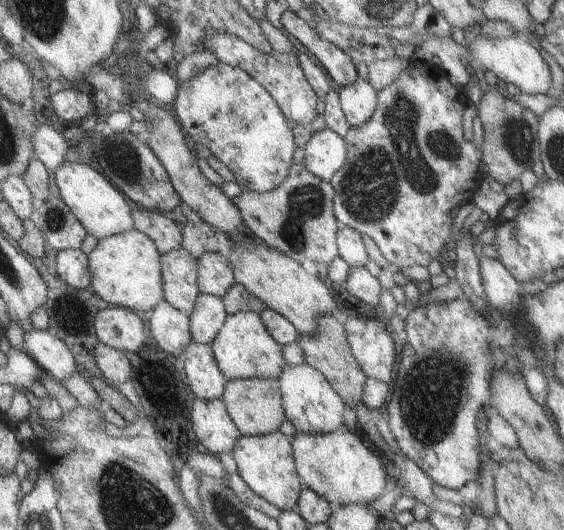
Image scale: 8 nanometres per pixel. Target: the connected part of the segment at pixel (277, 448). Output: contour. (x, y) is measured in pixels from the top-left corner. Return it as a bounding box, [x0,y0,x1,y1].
[233,430,303,512]

